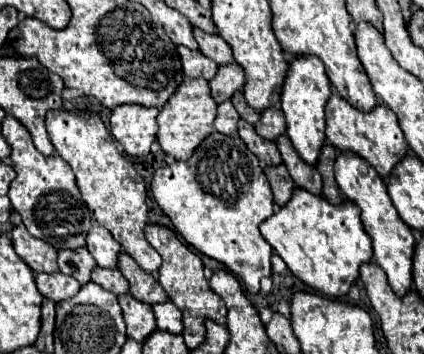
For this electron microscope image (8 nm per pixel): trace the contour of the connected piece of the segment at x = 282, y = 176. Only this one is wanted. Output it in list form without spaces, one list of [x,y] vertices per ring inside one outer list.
[[[273,166],[273,168],[265,168],[267,180],[271,184],[271,190],[275,194],[275,202],[277,206],[285,206],[295,190],[295,182],[291,182],[291,176],[287,172],[287,168],[281,166]]]

